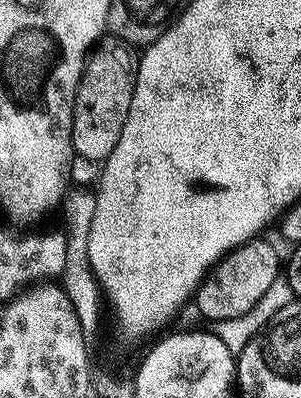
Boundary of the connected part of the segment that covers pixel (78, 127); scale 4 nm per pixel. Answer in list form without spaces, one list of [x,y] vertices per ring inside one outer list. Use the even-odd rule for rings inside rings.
[[[110,41],[107,47],[98,45],[89,52],[82,69],[82,80],[74,94],[74,112],[68,120],[70,125],[70,146],[74,155],[84,157],[88,161],[101,164],[116,149],[116,141],[120,141],[120,133],[124,133],[124,121],[128,121],[128,113],[132,105],[134,92],[135,56],[130,56],[131,48],[118,41]]]

